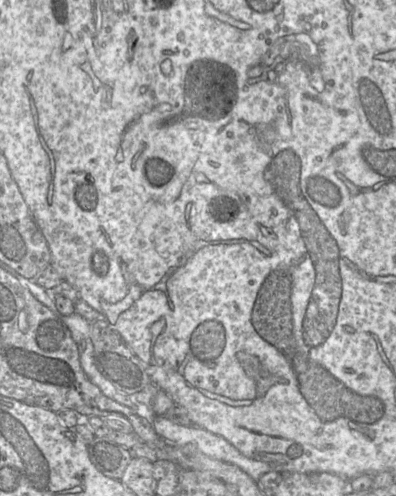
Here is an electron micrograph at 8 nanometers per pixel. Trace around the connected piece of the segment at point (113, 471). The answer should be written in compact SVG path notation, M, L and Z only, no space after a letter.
M95 436L87 445L87 450L94 466L111 479L120 480L132 459L129 450L110 437Z

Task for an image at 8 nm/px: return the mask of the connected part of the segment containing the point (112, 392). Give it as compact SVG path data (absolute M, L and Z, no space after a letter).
M77 313L61 317L77 346L82 370L88 379L95 384L104 395L136 411L138 401L133 399L131 395L120 392L101 374L95 365L91 338L91 322Z

